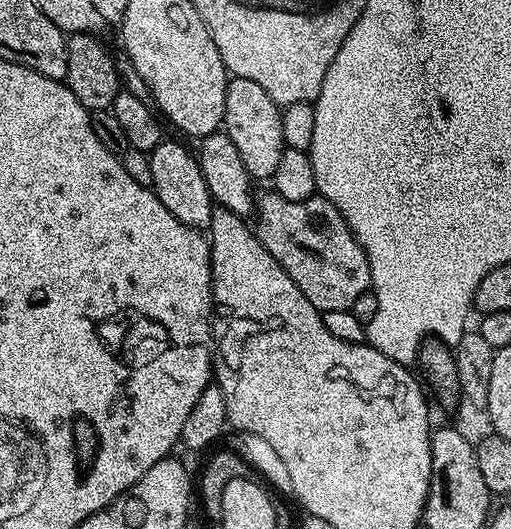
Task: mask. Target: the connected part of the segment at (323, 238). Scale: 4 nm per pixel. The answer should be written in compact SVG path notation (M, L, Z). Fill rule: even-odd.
M268 193L268 195L258 196L257 199L257 215L259 213L259 220L253 223L253 230L256 235L259 236L261 245L265 250L276 259L285 269L285 273L289 273L289 277L293 277L293 281L297 285L297 289L301 289L301 293L305 293L305 297L310 303L316 307L319 312L332 311L333 309L341 309L342 311L350 311L356 305L355 302L362 297L363 294L368 294L371 286L371 274L369 273L369 261L365 257L365 253L361 249L361 245L355 240L355 235L349 229L349 225L341 217L339 210L330 203L327 199L322 197L312 197L306 199L303 203L297 201L285 201L285 197L274 193Z

